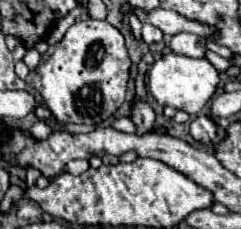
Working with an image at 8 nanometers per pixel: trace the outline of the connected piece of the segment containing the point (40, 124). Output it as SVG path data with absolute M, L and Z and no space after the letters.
M37 120L35 124L33 124L33 128L31 128L31 134L33 134L33 138L47 138L49 134L51 134L51 124L49 122L45 122L45 120Z

